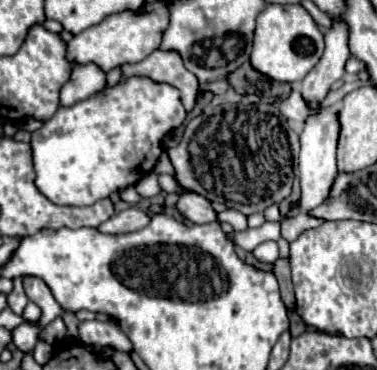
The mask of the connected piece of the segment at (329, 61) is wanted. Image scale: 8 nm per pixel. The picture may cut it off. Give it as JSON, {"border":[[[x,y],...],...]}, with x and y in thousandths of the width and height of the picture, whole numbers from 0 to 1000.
{"border":[[[883,59],[878,81],[862,86],[862,141],[846,173],[798,222],[798,254],[830,303],[846,303],[851,276],[878,243],[878,227],[915,200],[910,184],[926,151],[920,70],[910,59]]]}

